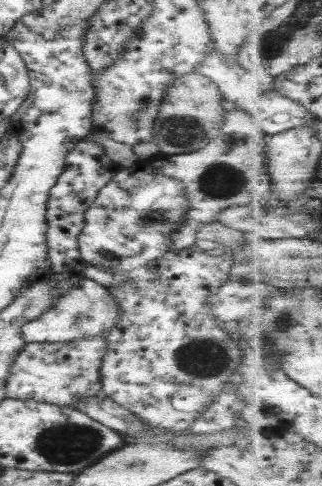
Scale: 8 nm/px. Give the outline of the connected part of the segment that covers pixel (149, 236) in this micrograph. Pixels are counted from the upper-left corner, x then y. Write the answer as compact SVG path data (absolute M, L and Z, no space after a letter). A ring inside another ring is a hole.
M136 163L133 167L118 169L110 181L98 190L94 202L84 213L84 227L76 237L80 259L92 266L112 268L124 273L156 260L156 257L168 251L170 234L176 232L180 222L184 222L184 214L188 212L188 202L184 195L185 191L178 180L166 177L156 170L147 172L136 167Z

